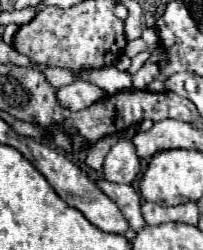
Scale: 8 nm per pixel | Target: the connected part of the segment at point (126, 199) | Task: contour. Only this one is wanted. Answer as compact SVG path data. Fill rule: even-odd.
M99 180L97 186L119 206L119 210L129 220L129 224L135 232L145 228L145 220L143 220L143 214L141 214L141 198L139 198L139 194L135 192L133 186L113 184L113 182L107 182L107 180Z

